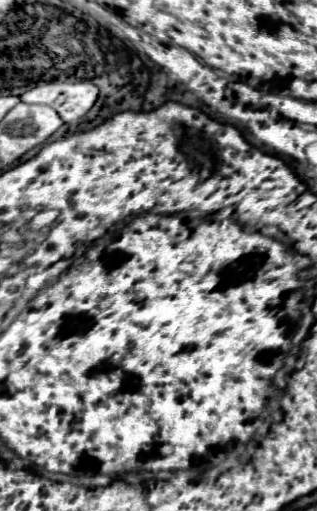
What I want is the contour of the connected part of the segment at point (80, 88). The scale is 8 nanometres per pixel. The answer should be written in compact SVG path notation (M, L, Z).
M48 82L20 96L20 100L28 104L52 106L66 124L80 120L94 106L96 98L98 88L90 82Z

